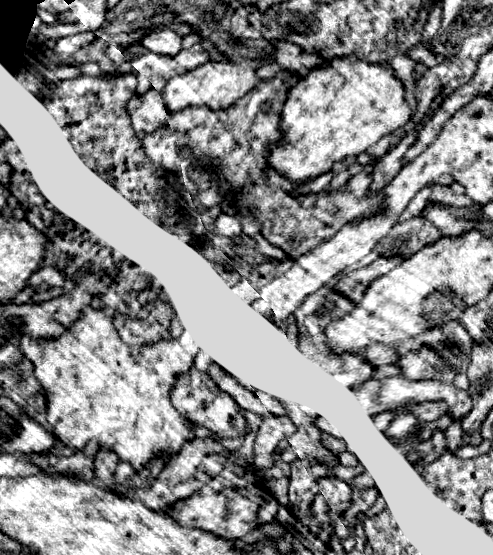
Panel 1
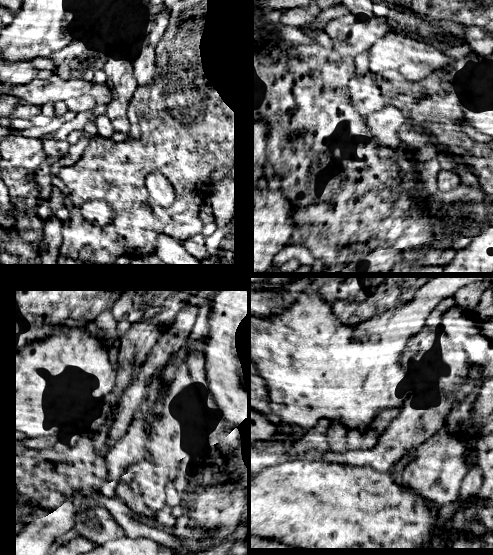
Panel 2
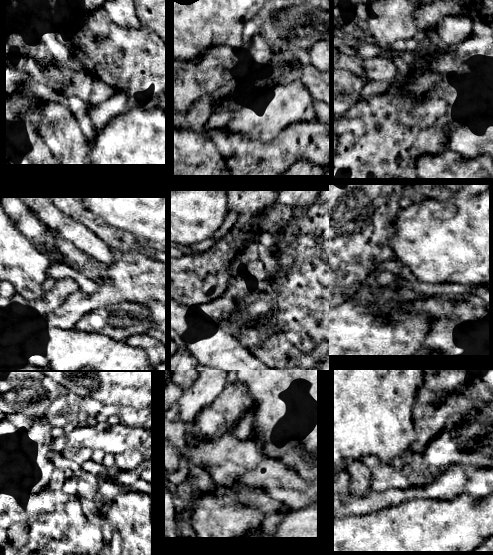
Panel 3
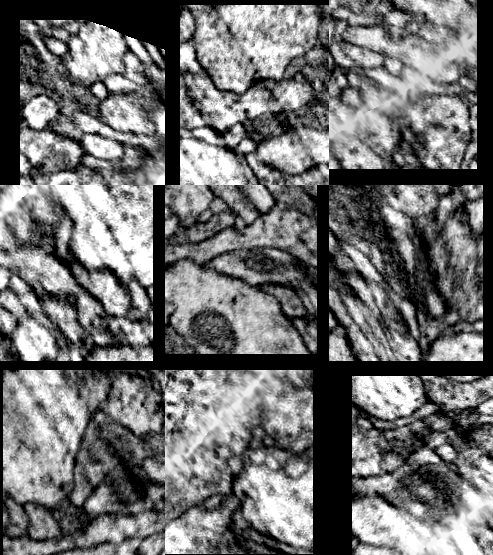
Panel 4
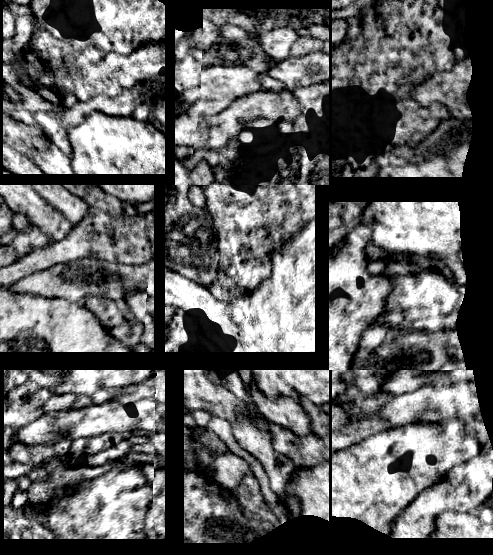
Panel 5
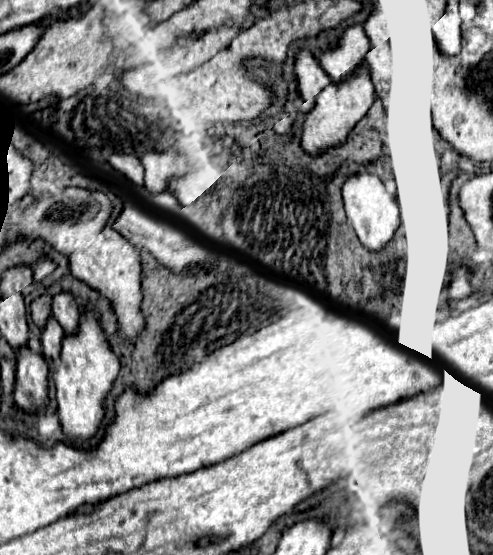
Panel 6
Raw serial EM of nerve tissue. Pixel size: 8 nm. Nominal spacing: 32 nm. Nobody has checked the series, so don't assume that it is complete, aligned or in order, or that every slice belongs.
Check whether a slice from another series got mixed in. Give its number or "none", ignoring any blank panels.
6

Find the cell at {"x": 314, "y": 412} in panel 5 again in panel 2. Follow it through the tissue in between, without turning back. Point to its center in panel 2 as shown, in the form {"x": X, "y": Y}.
{"x": 336, "y": 432}

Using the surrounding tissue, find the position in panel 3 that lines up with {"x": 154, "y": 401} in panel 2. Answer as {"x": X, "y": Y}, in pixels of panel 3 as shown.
{"x": 32, "y": 223}

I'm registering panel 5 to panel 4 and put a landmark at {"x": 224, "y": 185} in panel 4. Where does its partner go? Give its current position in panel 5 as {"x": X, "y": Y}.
{"x": 26, "y": 199}

